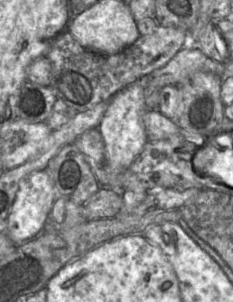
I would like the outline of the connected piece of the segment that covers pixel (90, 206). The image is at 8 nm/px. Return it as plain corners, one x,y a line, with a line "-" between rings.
101,187
83,205
85,219
112,218
121,212
124,203
118,190

